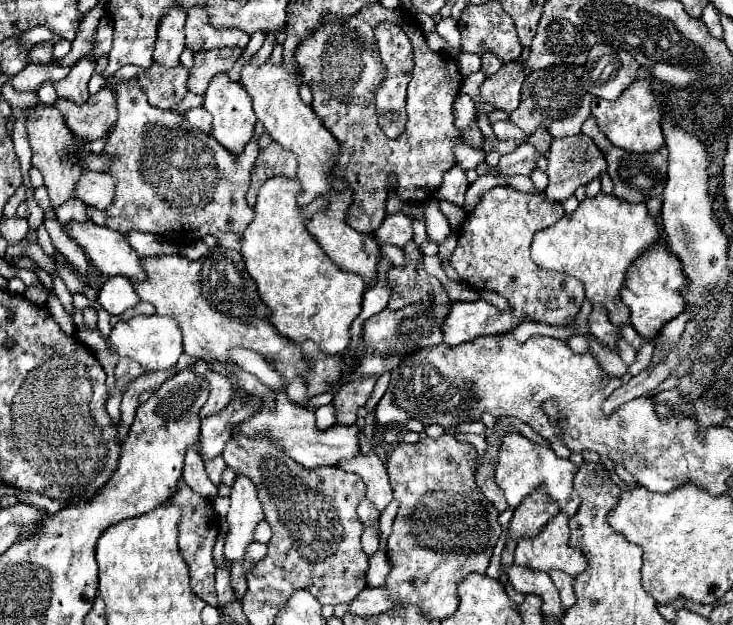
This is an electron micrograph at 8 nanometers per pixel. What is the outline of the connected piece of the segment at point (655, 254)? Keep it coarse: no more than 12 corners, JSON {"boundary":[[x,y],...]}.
{"boundary":[[664,243],[626,273],[632,327],[654,341],[684,311],[682,275]]}

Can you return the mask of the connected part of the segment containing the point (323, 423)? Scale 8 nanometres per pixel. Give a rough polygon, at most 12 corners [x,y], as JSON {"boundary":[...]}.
{"boundary":[[332,403],[316,409],[318,429],[336,421]]}

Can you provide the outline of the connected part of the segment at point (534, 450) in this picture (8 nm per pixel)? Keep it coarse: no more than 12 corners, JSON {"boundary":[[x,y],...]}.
{"boundary":[[518,433],[502,439],[496,483],[510,507],[544,489],[572,517],[578,467]]}

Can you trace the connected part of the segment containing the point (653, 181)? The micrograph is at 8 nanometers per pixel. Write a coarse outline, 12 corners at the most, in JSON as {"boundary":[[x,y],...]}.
{"boundary":[[584,121],[608,161],[614,195],[628,203],[658,197],[668,179],[668,149],[636,155],[616,149]]}

